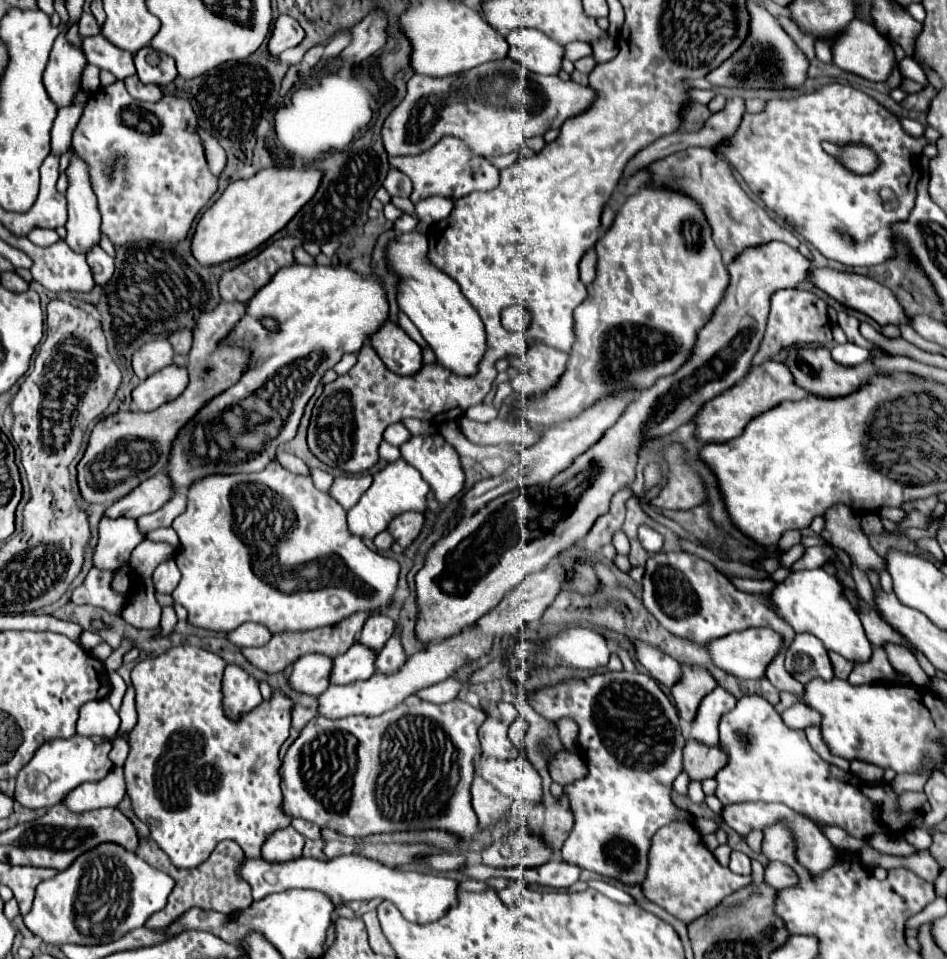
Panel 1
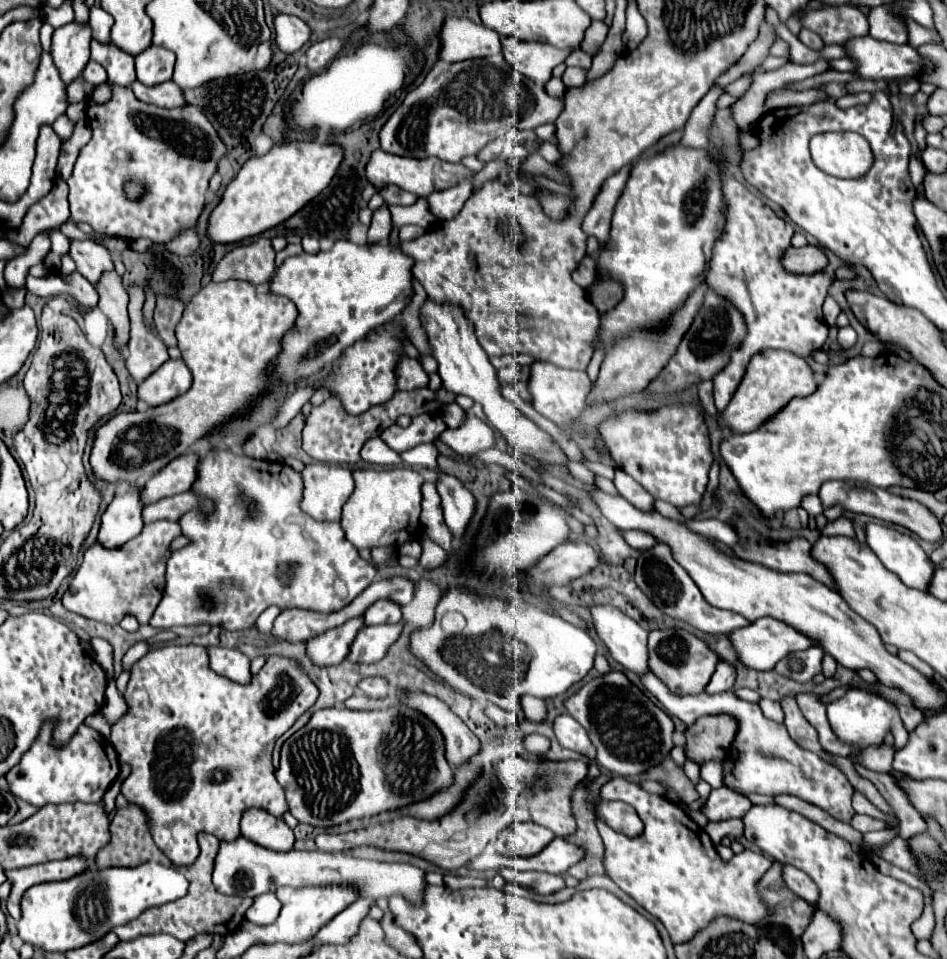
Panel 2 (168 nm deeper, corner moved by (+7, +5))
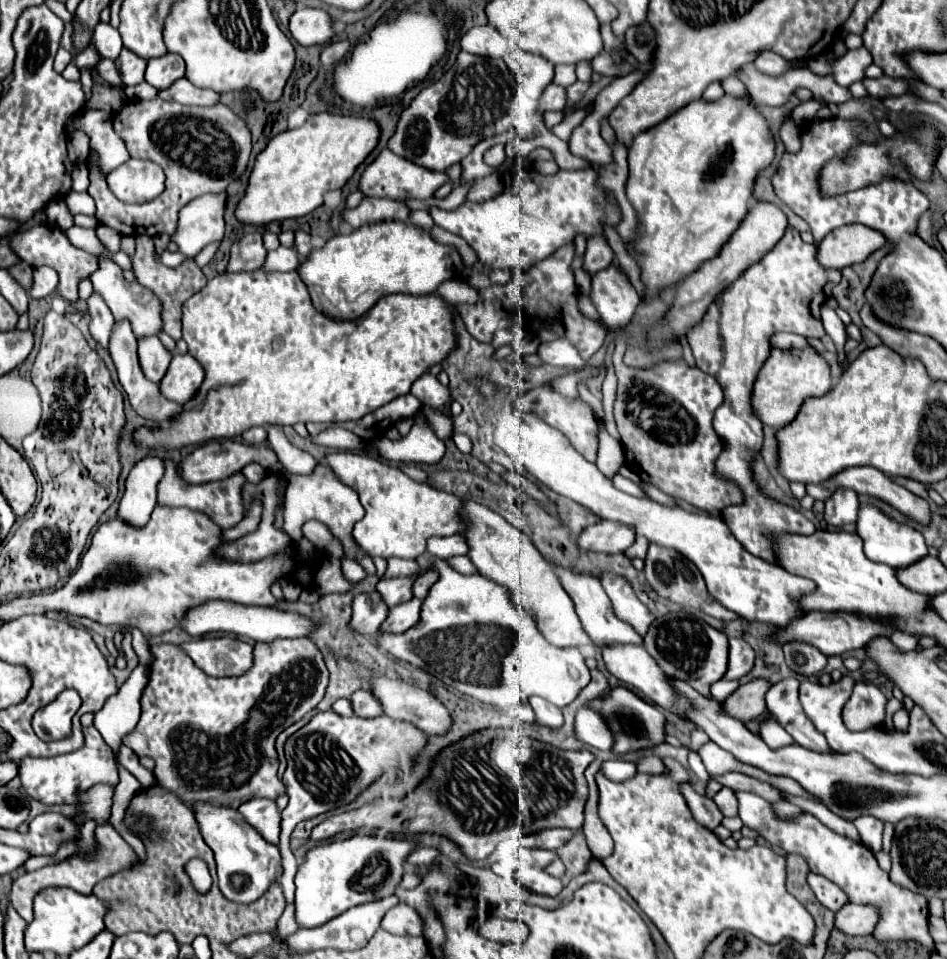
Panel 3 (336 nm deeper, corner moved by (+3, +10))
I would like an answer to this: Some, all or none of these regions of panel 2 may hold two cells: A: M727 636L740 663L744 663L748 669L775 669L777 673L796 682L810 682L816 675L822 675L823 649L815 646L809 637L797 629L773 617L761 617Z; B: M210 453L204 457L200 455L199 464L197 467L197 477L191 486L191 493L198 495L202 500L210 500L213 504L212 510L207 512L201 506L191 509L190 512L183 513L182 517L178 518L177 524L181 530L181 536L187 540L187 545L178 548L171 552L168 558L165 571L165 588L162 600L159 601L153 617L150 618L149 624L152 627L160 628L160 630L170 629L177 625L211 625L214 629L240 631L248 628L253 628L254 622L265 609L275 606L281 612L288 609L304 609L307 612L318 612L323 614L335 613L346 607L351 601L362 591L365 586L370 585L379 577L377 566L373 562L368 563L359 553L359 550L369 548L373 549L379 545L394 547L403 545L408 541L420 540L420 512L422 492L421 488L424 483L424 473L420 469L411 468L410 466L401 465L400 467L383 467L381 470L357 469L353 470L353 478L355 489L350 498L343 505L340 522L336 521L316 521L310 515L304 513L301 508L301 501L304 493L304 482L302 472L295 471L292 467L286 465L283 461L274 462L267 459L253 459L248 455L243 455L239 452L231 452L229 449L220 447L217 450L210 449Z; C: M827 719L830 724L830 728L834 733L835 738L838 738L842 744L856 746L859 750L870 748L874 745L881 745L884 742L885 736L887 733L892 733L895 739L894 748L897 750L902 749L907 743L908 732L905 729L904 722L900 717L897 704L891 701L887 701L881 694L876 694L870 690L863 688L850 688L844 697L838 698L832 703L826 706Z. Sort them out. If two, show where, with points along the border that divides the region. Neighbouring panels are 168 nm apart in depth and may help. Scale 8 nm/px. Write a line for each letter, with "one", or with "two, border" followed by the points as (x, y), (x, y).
A: two, border (814, 646), (811, 645), (788, 653), (774, 668)
B: two, border (339, 522), (338, 524), (345, 538), (359, 549)
C: one

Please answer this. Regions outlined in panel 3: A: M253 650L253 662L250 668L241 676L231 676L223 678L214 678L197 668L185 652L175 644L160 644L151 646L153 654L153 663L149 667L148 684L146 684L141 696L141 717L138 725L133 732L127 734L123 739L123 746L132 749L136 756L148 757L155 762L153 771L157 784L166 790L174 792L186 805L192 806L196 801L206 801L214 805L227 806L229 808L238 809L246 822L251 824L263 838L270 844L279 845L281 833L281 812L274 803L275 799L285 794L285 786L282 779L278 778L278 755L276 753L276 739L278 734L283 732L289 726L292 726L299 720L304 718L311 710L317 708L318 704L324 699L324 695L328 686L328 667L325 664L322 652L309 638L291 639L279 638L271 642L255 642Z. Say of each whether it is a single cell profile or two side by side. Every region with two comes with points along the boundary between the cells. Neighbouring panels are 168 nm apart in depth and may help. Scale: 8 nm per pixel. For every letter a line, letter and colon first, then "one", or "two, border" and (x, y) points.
A: two, border (273, 800), (265, 797), (253, 797), (244, 801), (238, 808)

